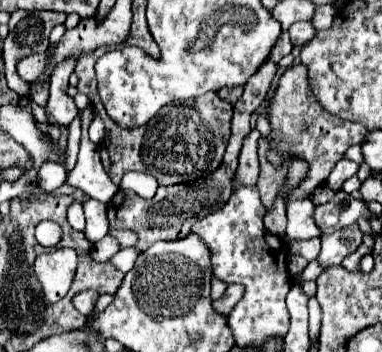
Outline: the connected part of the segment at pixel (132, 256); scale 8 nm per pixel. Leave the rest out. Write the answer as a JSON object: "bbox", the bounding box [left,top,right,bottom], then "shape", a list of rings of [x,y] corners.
{"bbox":[111,248,139,274],"shape":[[[125,248],[125,250],[119,250],[119,252],[111,258],[111,262],[113,262],[113,266],[115,266],[117,270],[121,270],[121,272],[125,274],[125,272],[129,272],[129,270],[133,268],[137,256],[139,256],[139,252],[137,252],[135,248]]]}

